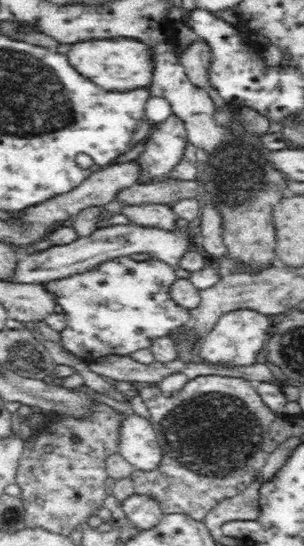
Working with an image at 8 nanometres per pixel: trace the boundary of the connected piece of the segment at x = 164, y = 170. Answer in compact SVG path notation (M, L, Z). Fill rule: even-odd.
M173 113L166 121L159 123L156 129L153 129L154 124L152 123L147 137L147 150L138 159L140 166L142 166L142 177L140 177L139 183L149 184L170 178L170 171L178 165L187 147L187 129L185 123L176 114Z

